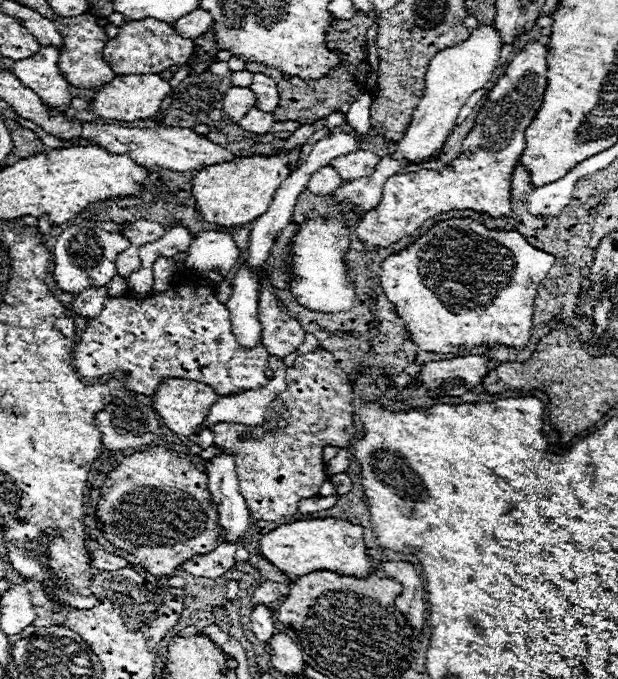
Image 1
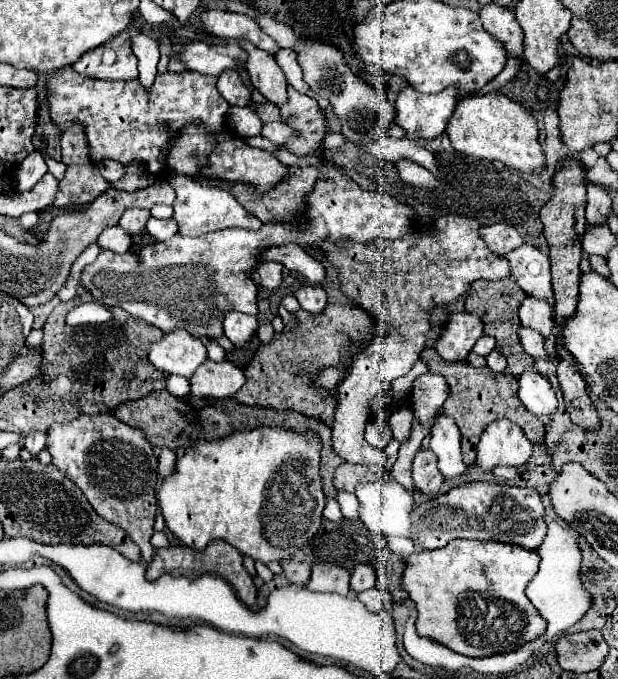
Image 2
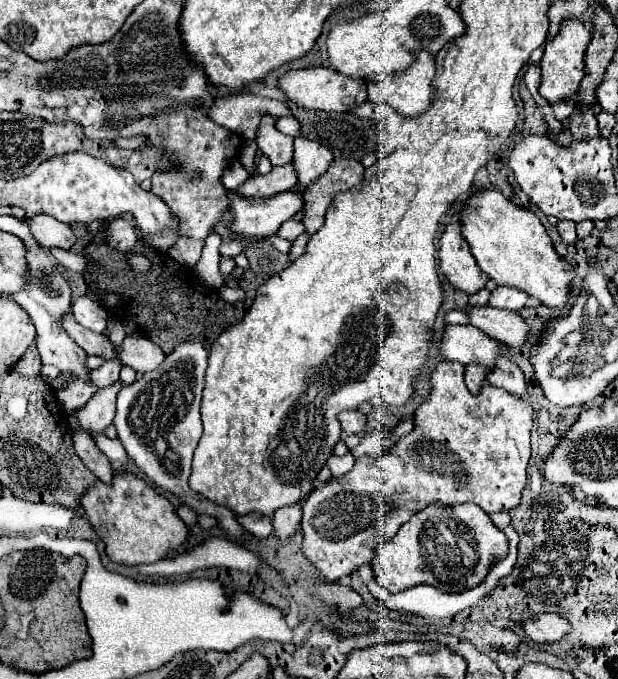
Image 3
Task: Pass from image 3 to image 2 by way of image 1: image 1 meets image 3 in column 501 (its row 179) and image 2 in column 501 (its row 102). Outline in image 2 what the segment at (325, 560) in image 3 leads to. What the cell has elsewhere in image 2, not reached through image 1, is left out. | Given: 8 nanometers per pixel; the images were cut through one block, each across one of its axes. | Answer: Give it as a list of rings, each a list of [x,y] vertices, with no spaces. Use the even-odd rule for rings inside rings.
[[[464,482],[450,492],[440,494],[424,504],[418,504],[410,512],[414,542],[422,550],[444,548],[454,538],[470,540],[496,540],[518,544],[528,550],[536,550],[546,536],[546,524],[542,520],[544,506],[540,494],[534,488],[520,488],[492,482]]]

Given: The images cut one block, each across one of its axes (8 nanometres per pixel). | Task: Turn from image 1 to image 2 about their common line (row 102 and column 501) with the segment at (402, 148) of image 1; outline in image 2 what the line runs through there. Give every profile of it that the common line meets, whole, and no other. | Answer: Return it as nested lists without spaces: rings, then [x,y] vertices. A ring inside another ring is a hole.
[[[502,418],[486,426],[478,442],[476,464],[482,470],[492,470],[496,466],[518,468],[528,462],[532,454],[532,442],[520,430],[518,424]]]

